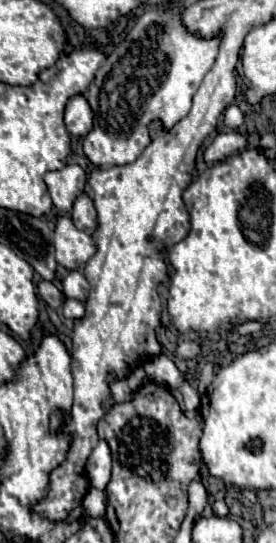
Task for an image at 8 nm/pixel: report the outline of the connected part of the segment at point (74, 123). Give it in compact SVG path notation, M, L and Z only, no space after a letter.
M84 96L70 98L70 102L66 104L64 122L68 132L78 138L84 138L92 130L92 110Z

